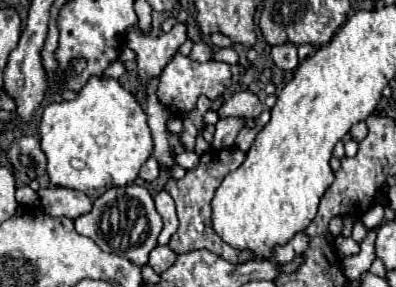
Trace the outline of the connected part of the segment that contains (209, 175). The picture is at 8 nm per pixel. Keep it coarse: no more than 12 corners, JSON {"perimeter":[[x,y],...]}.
{"perimeter":[[207,151],[183,179],[167,179],[179,229],[177,255],[209,249],[233,263],[211,225],[211,199],[247,155]]}

